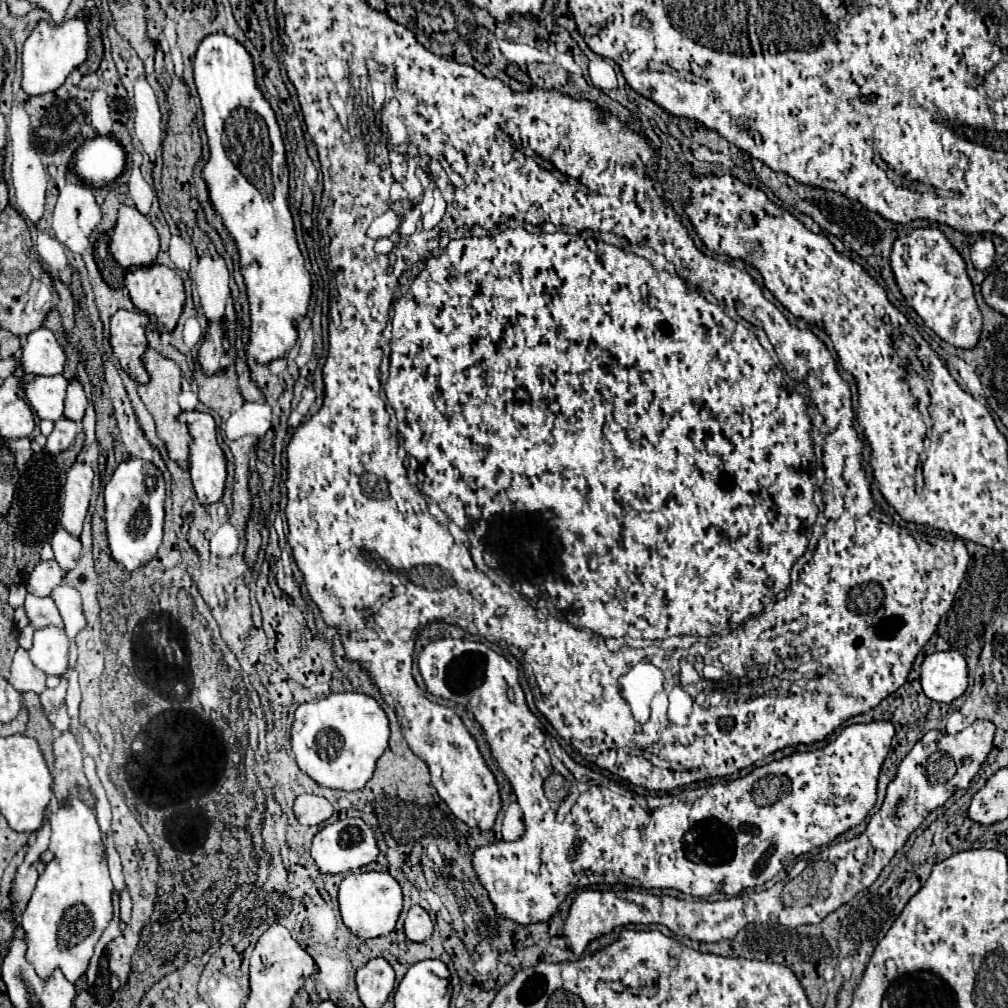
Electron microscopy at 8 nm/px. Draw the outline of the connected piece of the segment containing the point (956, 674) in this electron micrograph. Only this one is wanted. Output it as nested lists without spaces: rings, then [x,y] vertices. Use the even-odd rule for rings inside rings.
[[[958,651],[932,653],[922,663],[924,693],[940,703],[952,703],[968,687],[968,667]]]

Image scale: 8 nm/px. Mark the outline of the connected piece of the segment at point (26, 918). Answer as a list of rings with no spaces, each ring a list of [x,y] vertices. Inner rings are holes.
[[[68,799],[66,803],[56,803],[56,809],[46,809],[46,817],[52,827],[52,837],[48,849],[52,851],[54,859],[46,863],[44,873],[38,877],[36,889],[32,893],[32,899],[22,915],[22,929],[26,931],[28,939],[28,951],[26,959],[34,965],[36,973],[42,979],[48,979],[50,973],[60,967],[64,977],[70,983],[76,983],[80,975],[86,973],[94,945],[98,943],[102,931],[108,927],[112,919],[112,881],[108,875],[106,865],[106,849],[100,833],[100,825],[96,821],[96,813],[84,805],[80,799]]]

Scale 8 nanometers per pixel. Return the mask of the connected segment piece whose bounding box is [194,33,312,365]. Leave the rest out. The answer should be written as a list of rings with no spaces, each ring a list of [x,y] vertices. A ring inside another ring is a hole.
[[[224,33],[202,39],[194,55],[194,83],[210,147],[210,159],[200,177],[240,255],[240,273],[250,305],[248,355],[266,365],[294,347],[296,323],[306,315],[312,293],[288,209],[288,167],[280,127],[272,107],[256,87],[252,59],[236,39]]]

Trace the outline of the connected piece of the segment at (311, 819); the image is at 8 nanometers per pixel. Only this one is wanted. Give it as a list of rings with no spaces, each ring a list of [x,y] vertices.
[[[298,795],[292,809],[302,825],[320,825],[334,813],[330,801],[318,795]]]

